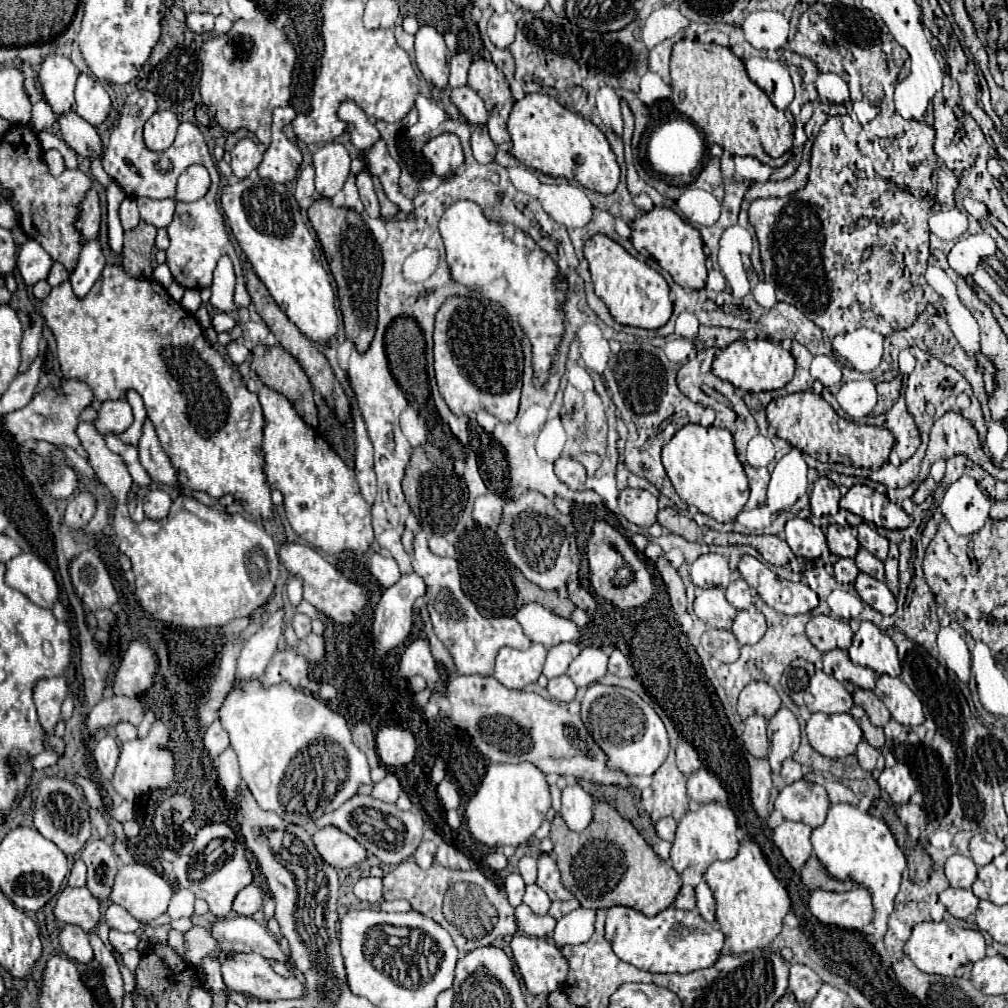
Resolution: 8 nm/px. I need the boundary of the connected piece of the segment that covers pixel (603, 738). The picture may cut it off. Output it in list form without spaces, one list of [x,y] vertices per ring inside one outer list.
[[[593,683],[581,699],[581,719],[597,745],[607,753],[609,767],[627,775],[653,775],[669,753],[669,739],[661,717],[637,693],[623,687]]]

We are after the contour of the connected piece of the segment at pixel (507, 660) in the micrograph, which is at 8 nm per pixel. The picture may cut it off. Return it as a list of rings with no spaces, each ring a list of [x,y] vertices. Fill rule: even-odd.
[[[533,643],[529,649],[519,651],[503,647],[497,653],[495,679],[509,689],[523,689],[529,683],[535,683],[541,675],[545,663],[547,647]]]

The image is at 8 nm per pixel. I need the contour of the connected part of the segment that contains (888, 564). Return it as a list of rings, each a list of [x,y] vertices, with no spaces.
[[[891,543],[889,557],[885,561],[885,583],[891,589],[893,595],[899,595],[899,579],[897,579],[897,563],[899,563],[899,551],[897,545]]]

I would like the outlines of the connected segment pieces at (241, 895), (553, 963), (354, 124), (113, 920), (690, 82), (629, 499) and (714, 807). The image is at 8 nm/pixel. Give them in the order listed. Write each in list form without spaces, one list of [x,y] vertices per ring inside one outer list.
[[[251,883],[237,893],[237,897],[233,901],[233,911],[237,915],[249,917],[261,909],[261,903],[263,903],[263,891]]]
[[[515,935],[511,951],[529,993],[543,995],[563,987],[569,973],[569,961],[555,943],[539,937]]]
[[[345,101],[345,105],[341,105],[339,117],[349,125],[351,141],[359,151],[369,151],[381,139],[377,127],[369,123],[365,113],[361,113],[361,109],[353,105],[353,101]]]
[[[109,905],[109,909],[105,911],[105,919],[109,923],[111,929],[117,929],[117,931],[129,931],[129,933],[135,933],[141,929],[141,921],[135,919],[127,909],[123,909],[121,905]]]
[[[681,39],[673,45],[671,79],[675,109],[703,131],[707,145],[719,145],[731,155],[755,157],[773,169],[789,161],[793,147],[791,121],[749,81],[743,61],[731,49],[697,39]]]
[[[623,489],[619,493],[619,509],[621,509],[621,515],[643,527],[643,529],[649,529],[657,519],[657,497],[651,495],[649,491],[645,489]]]
[[[701,803],[699,809],[687,811],[679,825],[677,835],[673,839],[671,847],[671,863],[675,871],[683,871],[687,865],[691,865],[697,873],[703,873],[713,861],[727,861],[737,855],[739,849],[739,837],[737,837],[737,817],[729,807],[723,807],[721,803]]]

